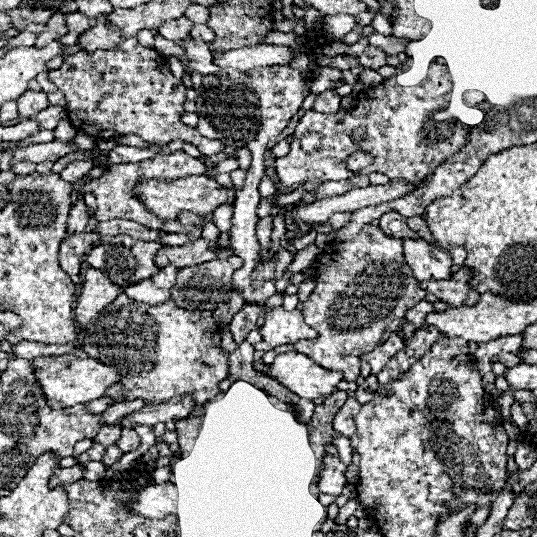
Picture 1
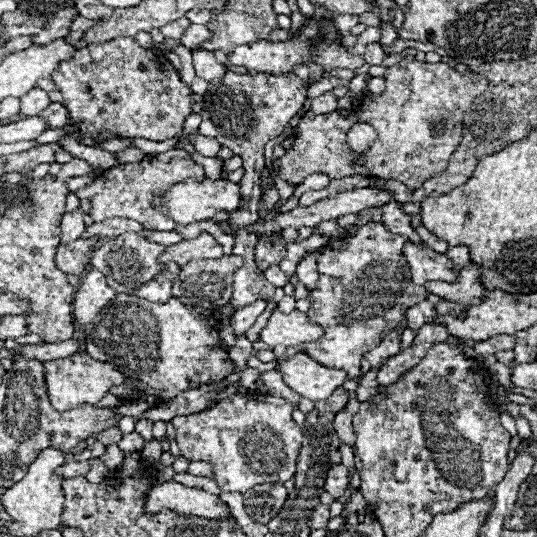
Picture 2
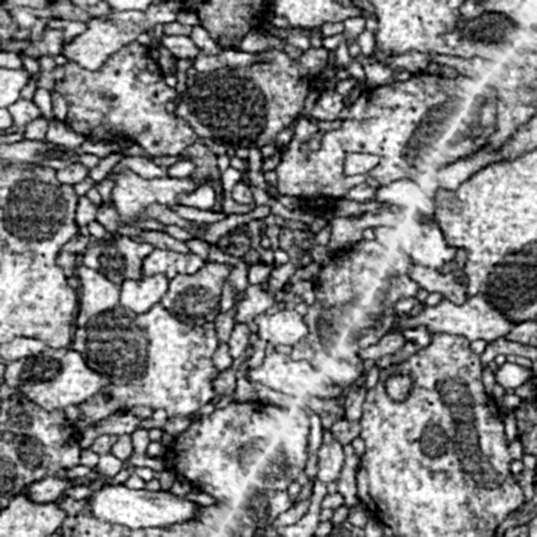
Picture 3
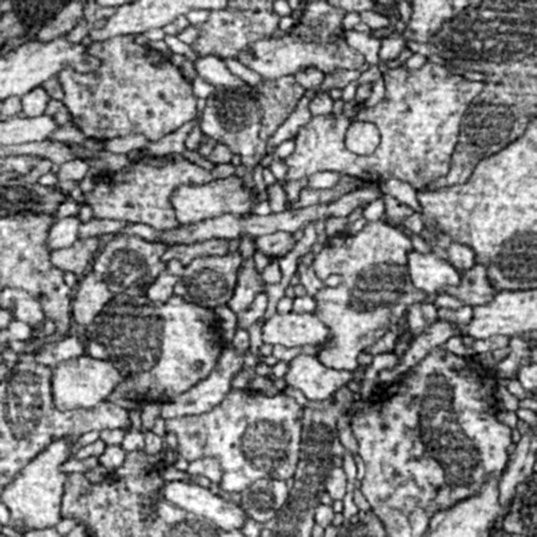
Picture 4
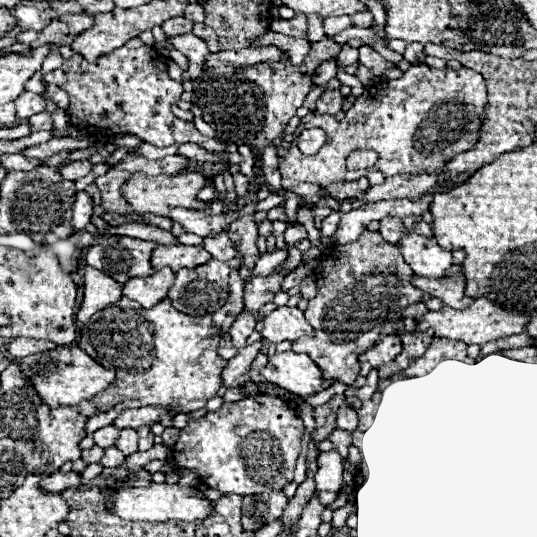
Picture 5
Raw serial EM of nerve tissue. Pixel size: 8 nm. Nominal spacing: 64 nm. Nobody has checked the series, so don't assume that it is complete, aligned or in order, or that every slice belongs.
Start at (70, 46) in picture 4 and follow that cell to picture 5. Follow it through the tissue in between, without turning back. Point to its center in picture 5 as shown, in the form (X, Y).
(3, 82)

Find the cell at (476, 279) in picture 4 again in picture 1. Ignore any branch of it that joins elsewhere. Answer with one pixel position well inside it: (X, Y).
(457, 292)

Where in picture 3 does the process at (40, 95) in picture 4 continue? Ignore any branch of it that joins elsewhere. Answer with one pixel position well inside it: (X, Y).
(24, 112)

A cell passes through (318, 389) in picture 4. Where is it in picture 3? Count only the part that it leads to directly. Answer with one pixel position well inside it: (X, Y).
(288, 377)

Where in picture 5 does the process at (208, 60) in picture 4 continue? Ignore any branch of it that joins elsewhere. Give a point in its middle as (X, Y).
(193, 47)

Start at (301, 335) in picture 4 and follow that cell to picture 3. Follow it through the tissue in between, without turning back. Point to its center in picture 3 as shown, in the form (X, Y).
(286, 328)

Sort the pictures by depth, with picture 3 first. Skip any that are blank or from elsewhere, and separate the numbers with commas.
3, 5, 1, 2, 4

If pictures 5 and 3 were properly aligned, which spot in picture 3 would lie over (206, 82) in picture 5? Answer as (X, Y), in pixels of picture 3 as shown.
(203, 87)

